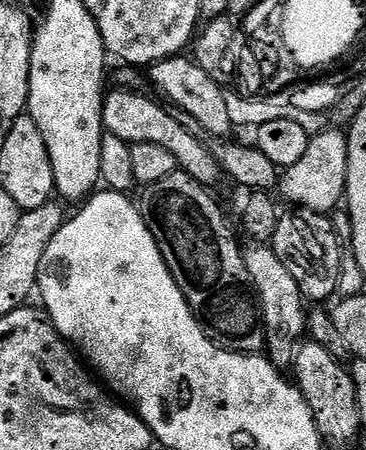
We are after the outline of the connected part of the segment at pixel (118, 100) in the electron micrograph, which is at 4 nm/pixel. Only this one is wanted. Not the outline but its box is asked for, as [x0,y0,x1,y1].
[103,88,223,187]

